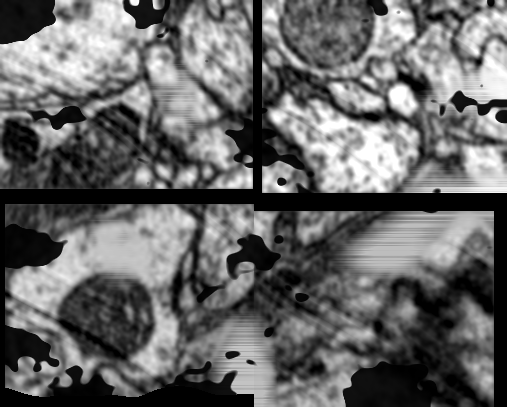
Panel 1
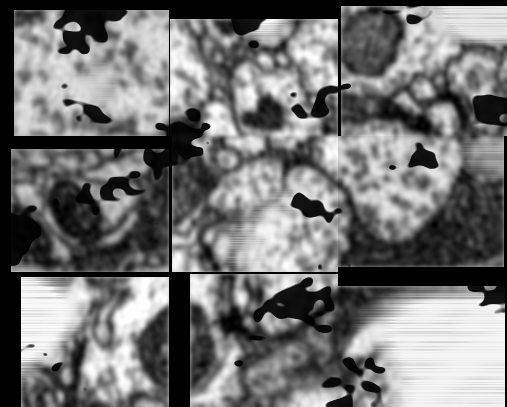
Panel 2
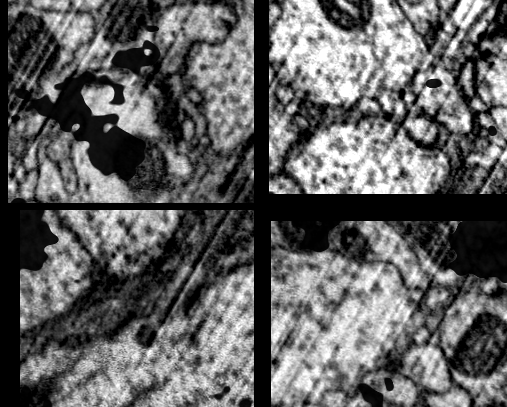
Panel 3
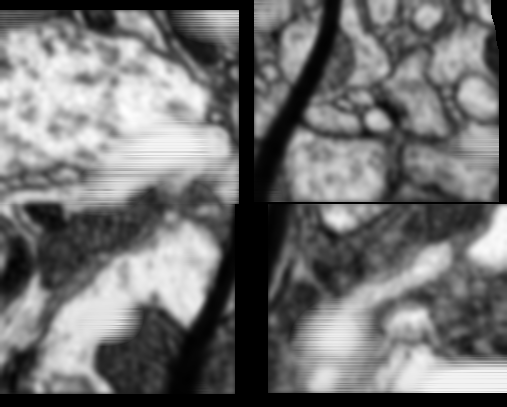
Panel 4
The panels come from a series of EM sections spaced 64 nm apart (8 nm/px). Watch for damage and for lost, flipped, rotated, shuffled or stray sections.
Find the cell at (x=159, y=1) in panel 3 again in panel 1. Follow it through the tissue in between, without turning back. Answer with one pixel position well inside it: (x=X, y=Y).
(x=176, y=128)

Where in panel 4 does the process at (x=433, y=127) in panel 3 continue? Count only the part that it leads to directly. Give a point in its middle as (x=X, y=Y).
(x=378, y=121)

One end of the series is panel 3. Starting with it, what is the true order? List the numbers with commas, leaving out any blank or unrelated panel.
3, 2, 1, 4

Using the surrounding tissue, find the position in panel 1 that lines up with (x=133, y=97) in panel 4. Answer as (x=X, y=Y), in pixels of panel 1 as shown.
(x=98, y=26)

